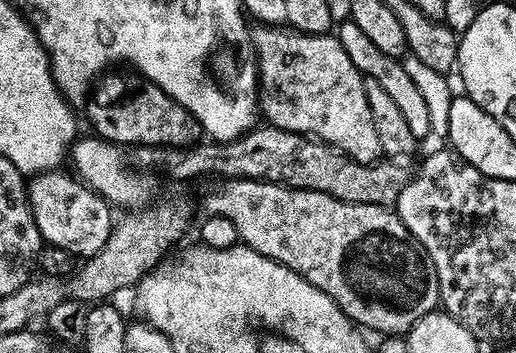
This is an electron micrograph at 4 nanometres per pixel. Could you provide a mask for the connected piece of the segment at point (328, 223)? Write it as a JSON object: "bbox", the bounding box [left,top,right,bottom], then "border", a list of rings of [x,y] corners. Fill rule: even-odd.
{"bbox":[203,178,440,334],"border":[[[228,178],[217,184],[220,185],[205,198],[203,211],[209,216],[230,218],[243,243],[306,278],[306,282],[326,293],[361,329],[373,328],[379,334],[407,334],[418,318],[437,311],[440,291],[434,262],[391,207],[351,204],[330,194],[305,188],[285,188],[267,180]]]}

